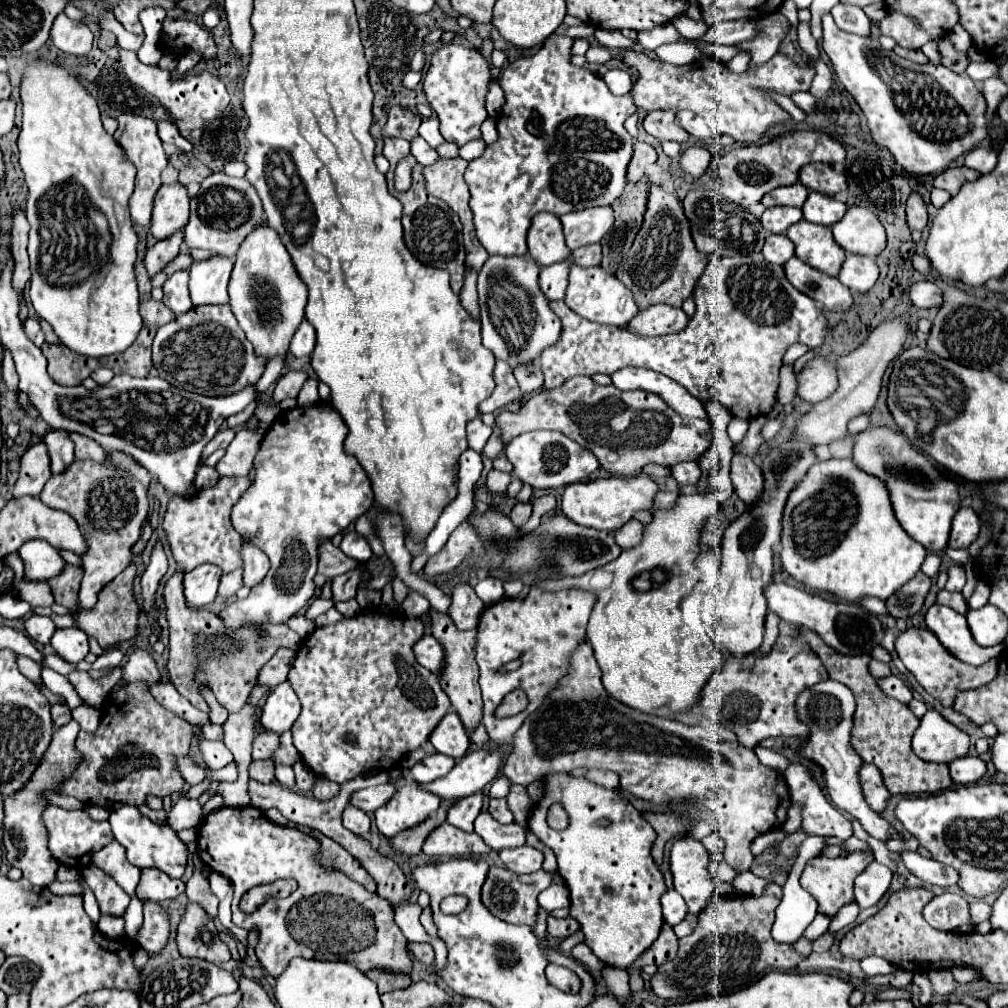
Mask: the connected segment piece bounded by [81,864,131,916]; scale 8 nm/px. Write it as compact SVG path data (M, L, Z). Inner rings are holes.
M93 864L83 868L81 874L83 874L87 886L93 890L101 914L109 914L109 916L125 914L125 910L131 902L131 896L109 874L105 874L103 870L99 870Z

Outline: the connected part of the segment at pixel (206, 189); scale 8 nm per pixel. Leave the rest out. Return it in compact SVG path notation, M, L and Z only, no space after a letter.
M223 172L211 174L201 182L201 190L191 198L191 216L185 226L185 244L203 248L227 258L235 258L243 240L265 222L265 212L257 190L245 178L231 178Z

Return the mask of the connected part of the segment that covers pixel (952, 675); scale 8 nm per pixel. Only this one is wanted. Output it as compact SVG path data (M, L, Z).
M907 628L905 632L901 632L897 636L897 640L895 640L895 650L897 650L901 662L905 664L905 668L943 706L951 706L953 704L953 698L957 696L957 692L969 690L969 688L979 688L983 684L989 684L997 676L997 660L995 658L989 660L989 662L985 662L979 668L967 666L965 662L959 662L955 656L951 656L941 646L941 642L935 638L935 634L931 634L925 628Z

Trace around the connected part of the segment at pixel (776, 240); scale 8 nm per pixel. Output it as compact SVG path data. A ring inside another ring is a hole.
M769 234L763 246L763 256L771 264L785 264L795 254L793 242L785 234Z

